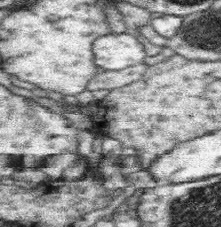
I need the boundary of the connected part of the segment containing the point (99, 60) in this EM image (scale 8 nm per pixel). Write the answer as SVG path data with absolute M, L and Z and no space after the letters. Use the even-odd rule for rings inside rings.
M128 33L101 36L93 42L94 65L100 70L124 70L145 60L144 46Z

